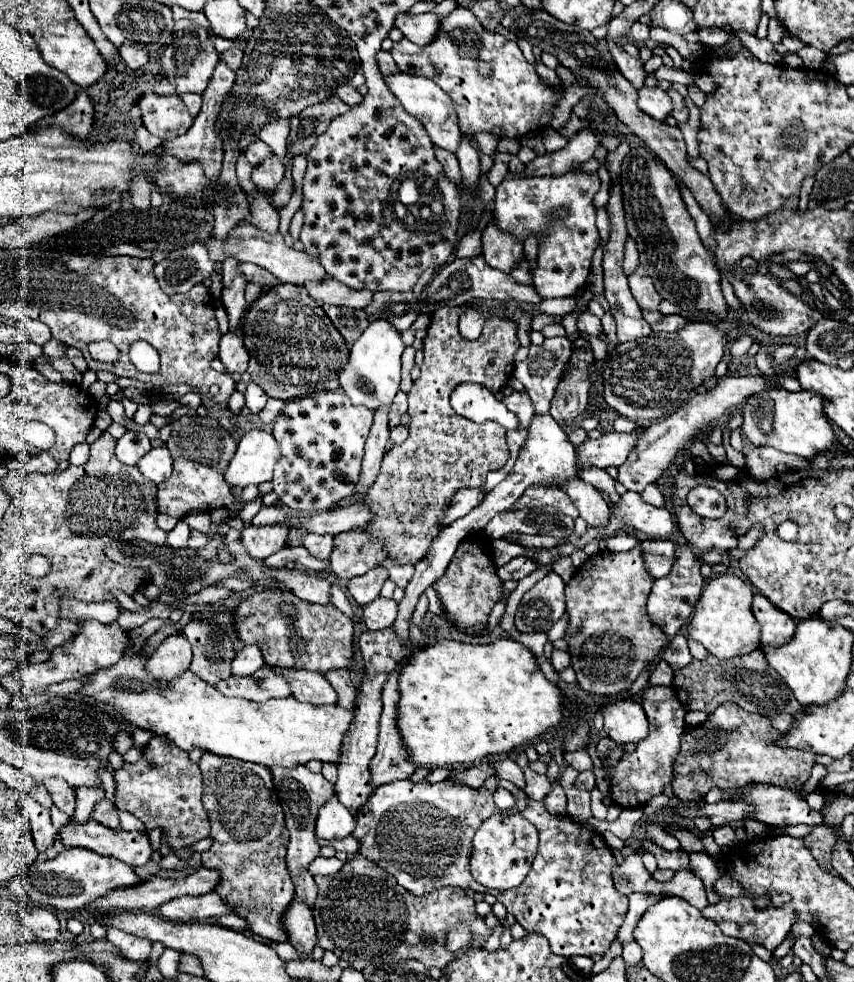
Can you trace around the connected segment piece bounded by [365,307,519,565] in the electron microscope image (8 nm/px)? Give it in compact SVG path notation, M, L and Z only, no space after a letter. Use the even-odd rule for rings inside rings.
M439 307L431 315L431 325L427 327L427 335L423 339L425 359L421 365L421 377L413 383L413 387L409 391L409 411L407 411L411 415L409 437L401 445L395 445L385 455L385 459L381 463L381 471L373 483L373 489L365 497L367 505L371 505L371 509L375 511L375 517L369 521L369 525L365 529L375 529L375 533L379 533L379 537L383 537L383 541L387 541L387 545L391 545L389 559L399 565L405 565L405 563L415 565L417 561L421 561L425 557L427 549L431 547L431 541L441 531L439 519L447 511L451 497L461 487L483 485L485 475L489 471L501 469L509 459L509 449L505 443L505 429L493 421L479 425L479 423L473 423L473 421L457 415L449 405L449 397L451 397L453 389L465 381L479 383L489 389L499 389L501 383L503 385L507 383L507 373L513 373L513 365L515 365L513 355L519 349L519 339L515 335L515 323L507 321L505 317L489 317L479 339L467 341L459 335L459 329L457 329L457 319L459 319L461 311L463 311L463 307Z

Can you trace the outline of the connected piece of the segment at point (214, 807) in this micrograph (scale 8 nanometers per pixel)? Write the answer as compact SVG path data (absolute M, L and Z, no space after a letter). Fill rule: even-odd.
M203 753L199 767L203 773L203 807L211 821L213 839L211 849L201 853L203 867L219 869L221 885L217 885L217 893L237 909L237 915L247 919L249 935L287 941L281 915L295 897L293 881L285 867L289 833L269 769L231 761L231 757L211 757L211 753Z

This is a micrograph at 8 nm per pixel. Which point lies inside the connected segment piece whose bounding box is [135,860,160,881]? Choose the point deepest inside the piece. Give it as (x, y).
(147, 871)

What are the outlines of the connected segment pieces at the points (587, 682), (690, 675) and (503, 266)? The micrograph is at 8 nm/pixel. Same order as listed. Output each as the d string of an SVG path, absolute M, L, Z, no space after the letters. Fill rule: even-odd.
M641 545L627 553L599 551L575 571L565 587L569 629L565 641L571 649L571 665L581 689L611 697L627 691L637 675L667 645L665 633L655 627L645 611L653 577L643 567Z
M755 649L747 655L733 657L733 659L717 659L717 657L707 657L705 661L691 661L687 667L679 669L673 677L673 689L683 703L687 711L699 709L711 715L717 705L723 701L737 703L749 713L759 713L765 717L777 715L777 713L801 713L803 707L795 701L791 695L791 689L787 689L785 681L767 665L767 659L763 657L761 649Z
M489 221L481 239L483 257L493 269L509 273L513 265L517 265L519 259L523 259L523 241L507 231L501 231L495 225L495 221Z

